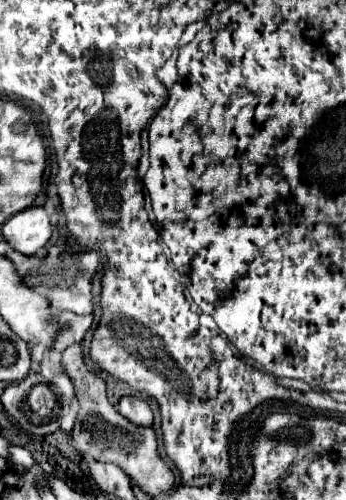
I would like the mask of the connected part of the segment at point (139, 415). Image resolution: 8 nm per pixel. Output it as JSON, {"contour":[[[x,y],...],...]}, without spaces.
{"contour":[[[135,396],[121,398],[119,412],[127,420],[131,420],[135,426],[151,426],[153,424],[153,412],[143,398],[135,398]]]}

